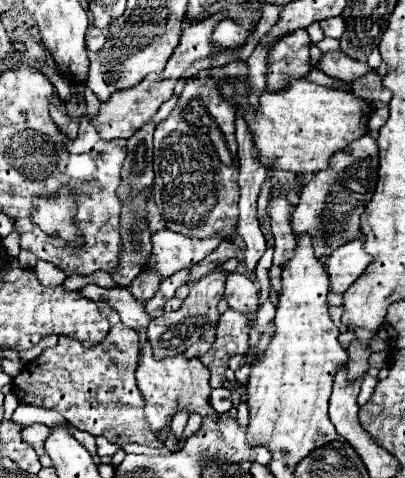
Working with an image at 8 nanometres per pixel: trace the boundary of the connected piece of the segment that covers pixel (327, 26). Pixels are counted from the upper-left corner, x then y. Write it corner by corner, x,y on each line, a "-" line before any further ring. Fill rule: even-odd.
337,16
337,18
329,18
329,20
323,20
323,22
319,22
319,24
321,24
325,36
329,36
329,38
339,38
339,36
343,34
343,28
345,28
341,16

